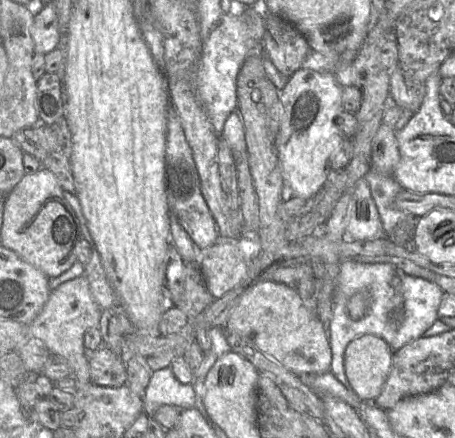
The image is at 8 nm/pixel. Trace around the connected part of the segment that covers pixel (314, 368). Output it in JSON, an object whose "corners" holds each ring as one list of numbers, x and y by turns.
{"corners":[[271,281,253,283,242,293,225,328,249,339,295,375,322,375,331,370,332,350,326,329,291,286]]}

